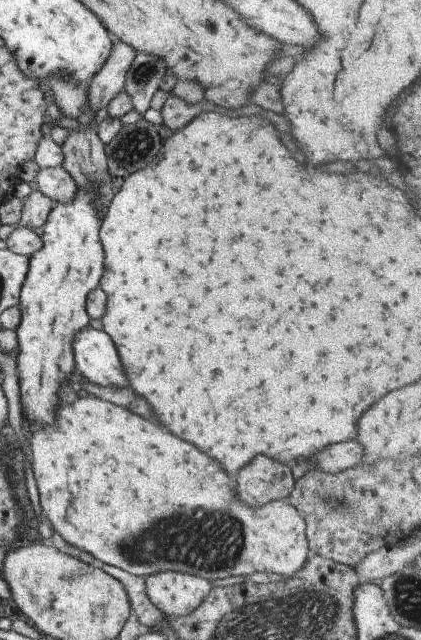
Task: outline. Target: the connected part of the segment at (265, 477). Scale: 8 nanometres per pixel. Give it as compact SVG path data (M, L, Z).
M268 457L248 461L236 479L235 491L240 502L248 507L260 507L274 500L285 500L294 486L290 466Z

